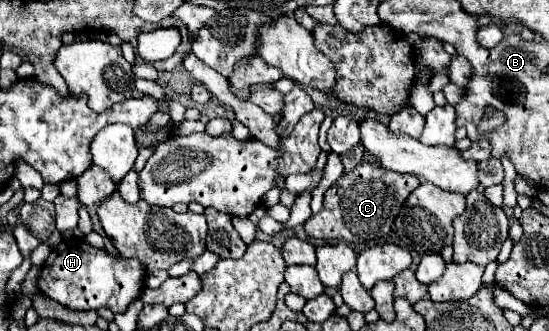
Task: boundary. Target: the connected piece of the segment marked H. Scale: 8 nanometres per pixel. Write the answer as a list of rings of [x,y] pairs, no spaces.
[[[69,238],[51,250],[41,268],[39,290],[71,310],[99,310],[105,306],[113,314],[123,314],[145,290],[145,276],[147,270],[137,258],[121,258],[107,250],[91,248],[81,238]]]

